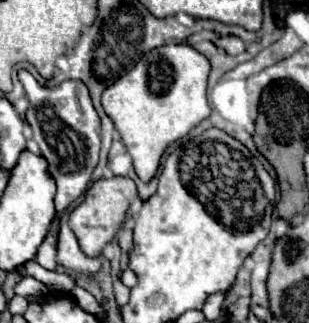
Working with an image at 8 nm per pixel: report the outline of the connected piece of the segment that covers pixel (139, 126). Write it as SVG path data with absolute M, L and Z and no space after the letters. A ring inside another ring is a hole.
M164 44L156 50L150 50L128 74L118 78L112 86L108 86L108 90L104 90L102 106L106 114L114 120L114 126L118 128L122 142L128 148L128 154L132 156L140 180L148 182L156 174L160 158L170 142L180 140L196 124L210 116L210 106L206 100L208 74L210 62L204 54L192 50L192 46L188 44ZM160 60L168 62L174 74L172 84L160 94L154 94L148 86L148 68L152 62Z

